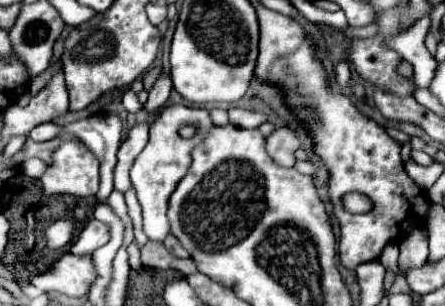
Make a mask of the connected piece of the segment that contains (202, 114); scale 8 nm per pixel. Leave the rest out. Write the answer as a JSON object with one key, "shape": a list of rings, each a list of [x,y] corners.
{"shape":[[[170,104],[156,114],[154,124],[150,126],[150,140],[130,170],[132,186],[142,206],[144,232],[150,240],[164,242],[164,238],[170,234],[170,222],[166,216],[170,194],[176,190],[176,184],[186,176],[192,164],[192,150],[202,144],[212,126],[214,124],[206,108],[186,108],[182,104]]]}

